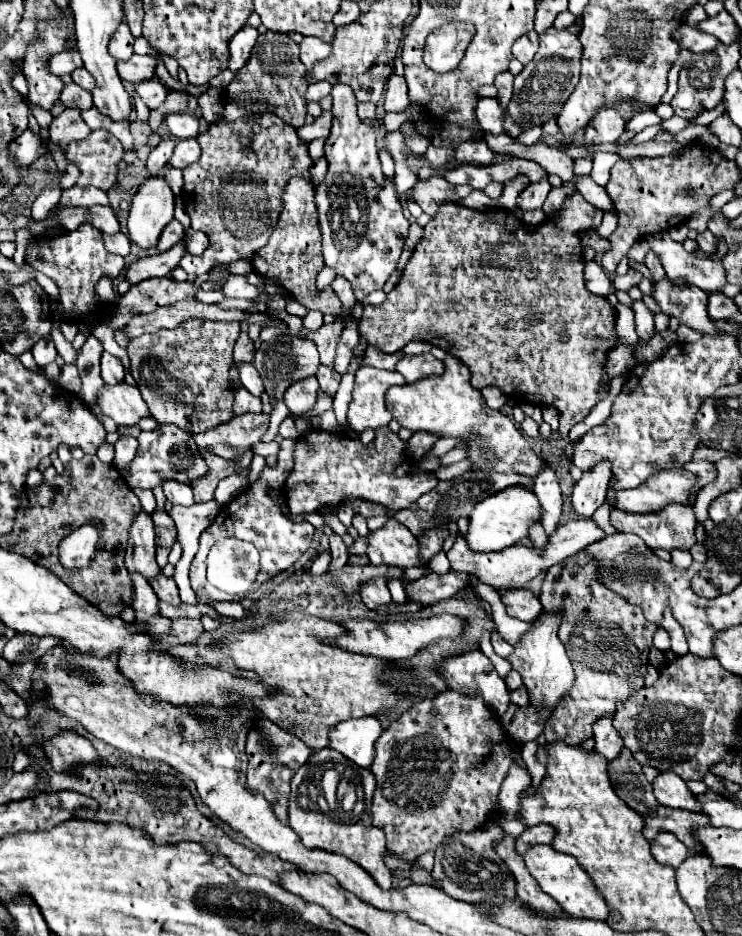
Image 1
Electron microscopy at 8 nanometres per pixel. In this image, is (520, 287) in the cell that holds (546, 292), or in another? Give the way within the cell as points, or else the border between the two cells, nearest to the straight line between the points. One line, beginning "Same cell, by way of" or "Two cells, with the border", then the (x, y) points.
Same cell, by way of (534, 286)

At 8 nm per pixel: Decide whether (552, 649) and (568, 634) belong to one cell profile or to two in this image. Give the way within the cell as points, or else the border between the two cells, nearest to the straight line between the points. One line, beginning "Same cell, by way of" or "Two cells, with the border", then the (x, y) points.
Two cells, with the border (542, 613), (560, 615), (558, 637), (563, 646), (565, 646), (569, 658), (572, 660), (575, 673), (575, 683), (572, 685), (571, 692), (557, 704)

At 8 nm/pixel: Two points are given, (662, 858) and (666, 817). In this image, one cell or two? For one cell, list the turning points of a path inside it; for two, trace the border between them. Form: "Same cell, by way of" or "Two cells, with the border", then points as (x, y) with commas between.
Two cells, with the border (650, 841), (655, 840), (658, 833), (670, 832), (676, 836), (676, 839), (687, 845), (690, 853)

